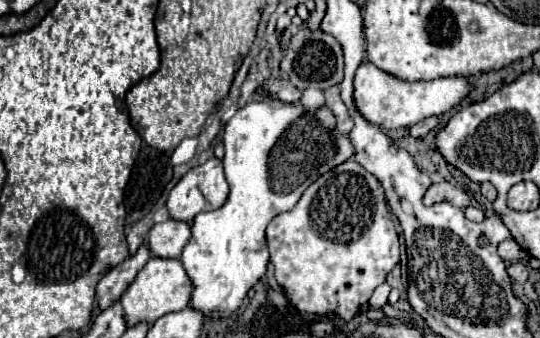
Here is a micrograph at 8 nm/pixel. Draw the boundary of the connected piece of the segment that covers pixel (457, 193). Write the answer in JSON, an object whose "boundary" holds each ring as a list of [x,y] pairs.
{"boundary":[[[441,181],[441,183],[435,183],[427,189],[425,197],[423,197],[423,203],[425,205],[433,205],[433,203],[439,203],[439,201],[447,201],[455,207],[467,207],[469,205],[469,195],[457,187],[453,187],[451,183],[447,181]]]}

